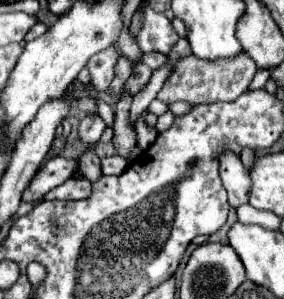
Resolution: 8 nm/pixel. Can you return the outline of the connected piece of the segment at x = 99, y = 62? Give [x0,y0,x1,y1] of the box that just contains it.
[88,46,118,90]

